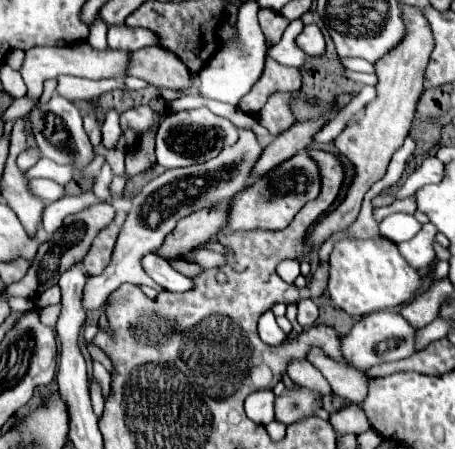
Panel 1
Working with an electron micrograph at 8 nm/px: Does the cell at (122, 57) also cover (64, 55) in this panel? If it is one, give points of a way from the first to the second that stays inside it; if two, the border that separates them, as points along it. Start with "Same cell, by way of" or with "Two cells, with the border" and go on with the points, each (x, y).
Same cell, by way of (93, 64)

